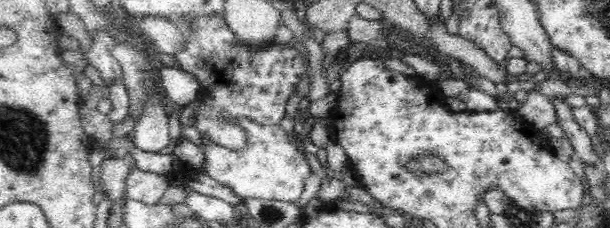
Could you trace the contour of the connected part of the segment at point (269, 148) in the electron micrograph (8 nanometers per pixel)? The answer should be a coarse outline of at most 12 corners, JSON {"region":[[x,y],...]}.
{"region":[[236,118],[246,146],[202,136],[204,170],[241,202],[296,203],[312,173],[280,125]]}

